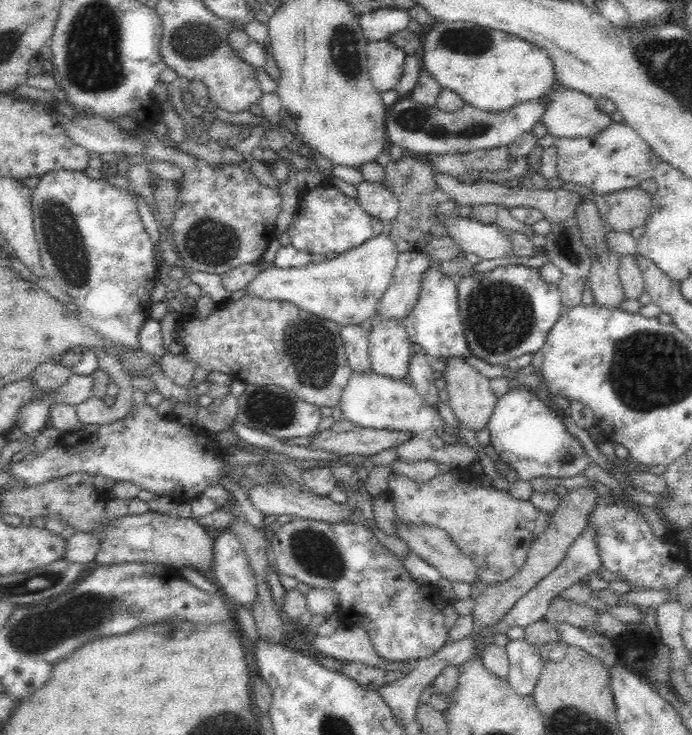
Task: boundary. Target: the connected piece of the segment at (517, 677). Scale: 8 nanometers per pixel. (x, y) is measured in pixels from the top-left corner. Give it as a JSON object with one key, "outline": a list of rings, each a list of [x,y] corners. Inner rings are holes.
{"outline":[[[525,639],[508,641],[505,646],[509,658],[507,682],[516,694],[533,696],[538,678],[542,674],[542,657],[537,645]]]}

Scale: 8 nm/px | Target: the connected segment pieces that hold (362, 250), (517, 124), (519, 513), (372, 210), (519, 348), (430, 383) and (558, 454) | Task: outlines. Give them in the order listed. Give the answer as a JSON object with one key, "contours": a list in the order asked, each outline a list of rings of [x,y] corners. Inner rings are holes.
{"contours":[[[[380,234],[332,260],[312,262],[295,268],[267,267],[248,284],[243,293],[250,297],[290,301],[313,315],[337,322],[341,327],[360,325],[374,315],[376,304],[392,281],[400,251],[391,236]]],[[[542,95],[498,112],[480,110],[465,102],[460,110],[448,112],[438,106],[419,105],[409,96],[403,96],[386,110],[387,140],[389,144],[398,145],[402,150],[408,149],[423,157],[507,146],[523,134],[531,132],[534,125],[542,120],[546,102],[548,97]]],[[[466,468],[462,471],[462,476],[460,474],[454,474],[454,471],[450,471],[450,474],[438,473],[435,478],[432,480],[428,480],[428,482],[420,482],[416,483],[414,480],[410,480],[406,475],[402,475],[400,473],[392,472],[389,476],[388,480],[388,493],[392,495],[392,499],[394,499],[395,506],[395,516],[397,519],[404,523],[408,523],[408,525],[436,525],[436,527],[442,529],[446,534],[450,535],[450,539],[456,543],[456,546],[462,553],[468,555],[474,566],[476,566],[476,570],[478,573],[479,582],[482,585],[489,585],[492,583],[499,583],[505,581],[506,579],[512,578],[518,571],[519,568],[523,565],[525,561],[529,546],[531,542],[534,542],[534,539],[541,533],[544,532],[548,528],[548,525],[551,522],[551,514],[548,511],[542,511],[536,507],[536,505],[532,504],[531,499],[518,499],[513,497],[509,491],[498,490],[498,488],[494,487],[484,487],[480,486],[480,484],[476,484],[476,476],[471,472],[466,472]]],[[[362,181],[355,186],[359,206],[380,221],[392,221],[398,217],[400,206],[396,196],[386,186]]],[[[508,264],[482,274],[473,274],[469,270],[456,277],[456,284],[457,305],[468,347],[474,356],[490,364],[503,364],[507,360],[514,363],[520,355],[541,351],[552,326],[564,312],[559,287],[543,280],[539,270],[530,266]]],[[[414,353],[408,362],[408,375],[412,380],[412,386],[417,390],[422,400],[437,411],[440,398],[434,383],[433,371],[430,369],[430,361],[431,359],[426,355]]],[[[519,379],[510,381],[508,391],[497,399],[486,428],[490,433],[490,445],[505,468],[512,471],[514,478],[531,482],[539,476],[567,478],[583,474],[592,464],[580,441],[566,429],[562,420],[560,410]]]]}

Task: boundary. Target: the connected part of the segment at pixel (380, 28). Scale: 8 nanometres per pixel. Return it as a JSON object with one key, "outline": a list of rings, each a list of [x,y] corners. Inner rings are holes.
{"outline":[[[390,7],[374,9],[358,17],[364,36],[370,42],[388,38],[391,34],[406,29],[412,20],[406,10]]]}

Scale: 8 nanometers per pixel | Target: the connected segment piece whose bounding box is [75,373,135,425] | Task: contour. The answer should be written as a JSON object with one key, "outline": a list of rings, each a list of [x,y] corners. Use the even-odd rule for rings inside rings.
{"outline":[[[127,373],[122,376],[122,390],[120,390],[120,400],[108,406],[104,399],[96,398],[94,395],[88,397],[84,402],[75,405],[80,422],[83,425],[111,424],[115,420],[120,420],[132,408],[132,387],[131,376]]]}

